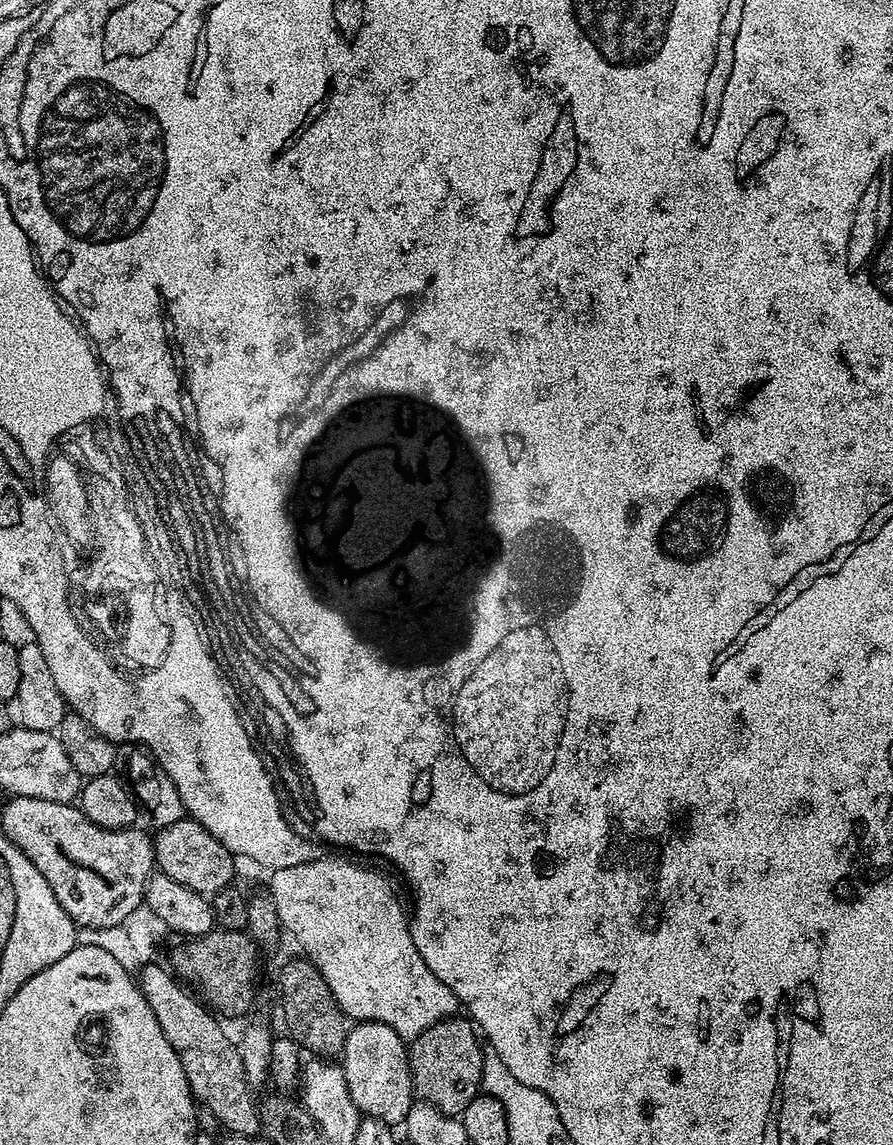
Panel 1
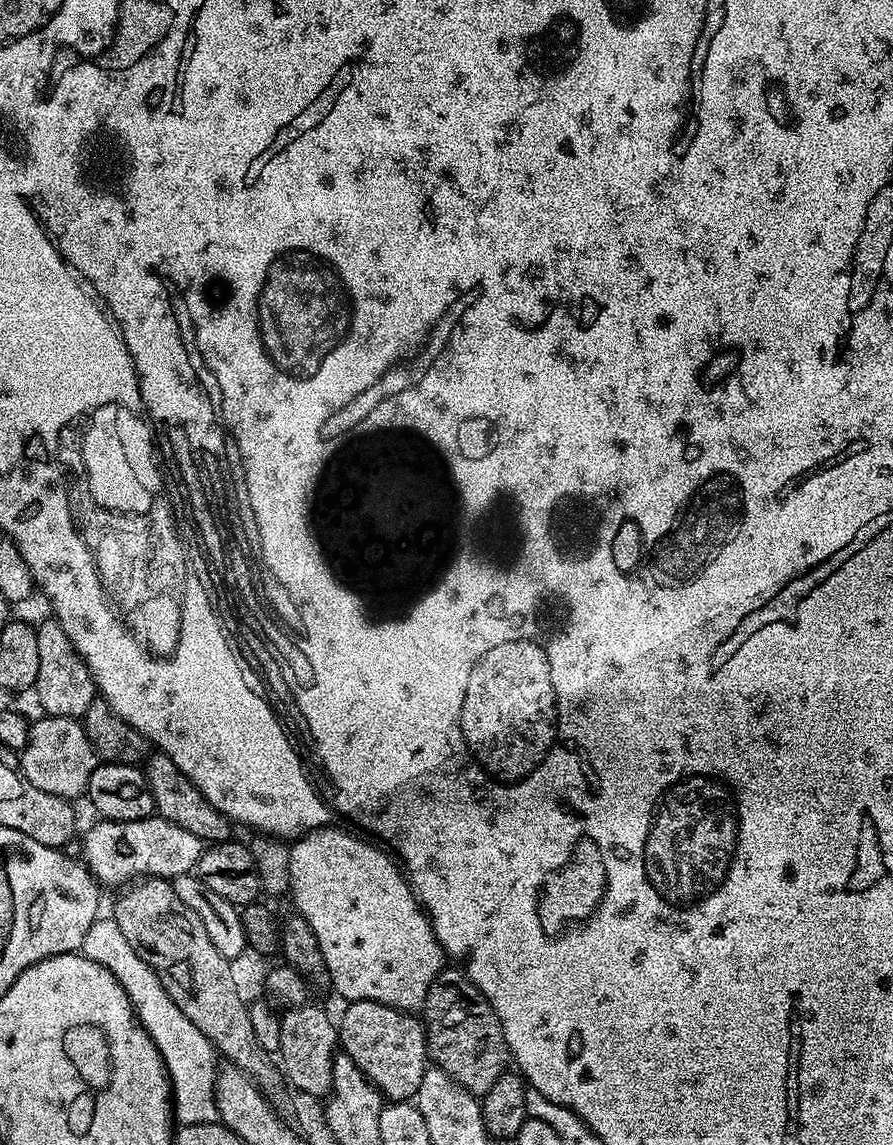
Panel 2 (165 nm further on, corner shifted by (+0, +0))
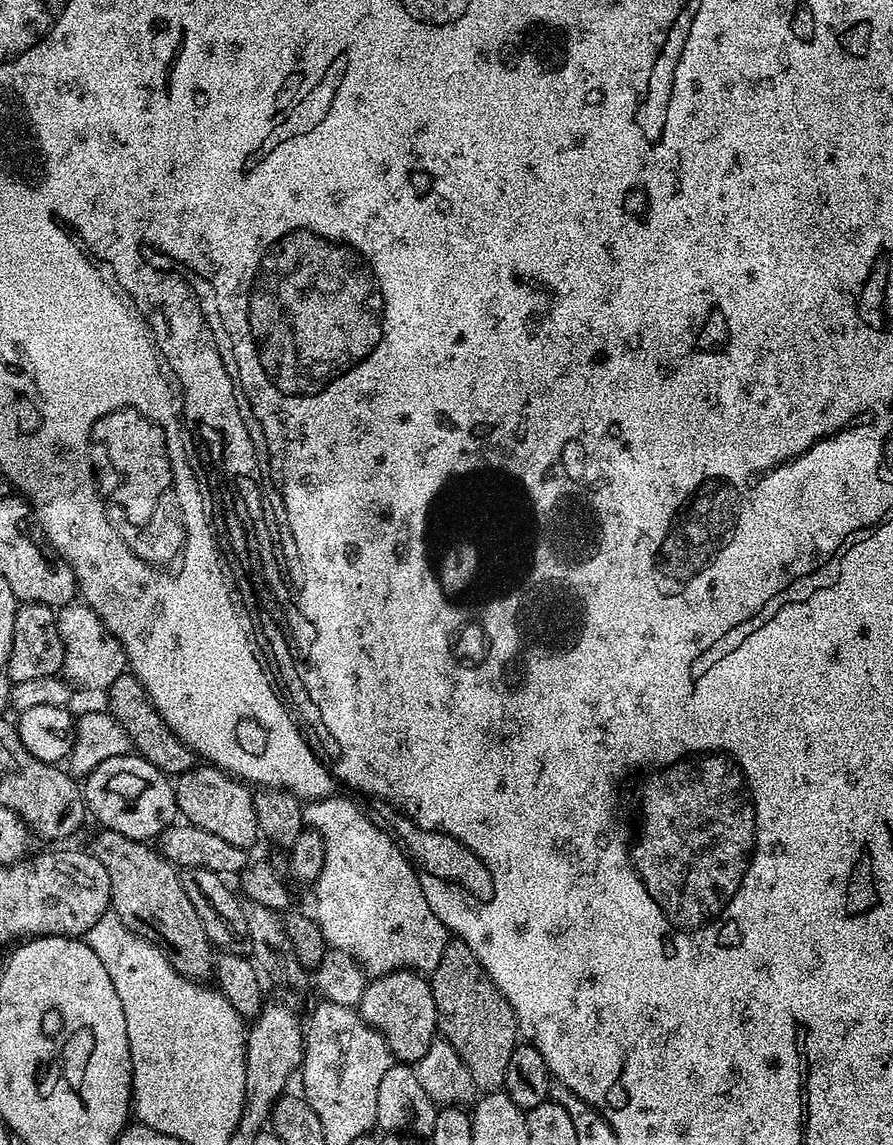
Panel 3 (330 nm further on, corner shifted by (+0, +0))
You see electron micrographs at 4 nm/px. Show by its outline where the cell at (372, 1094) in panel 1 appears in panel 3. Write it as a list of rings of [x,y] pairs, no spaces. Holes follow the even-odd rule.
[[[411,970],[388,972],[369,979],[358,1005],[360,1017],[382,1034],[386,1046],[397,1061],[415,1065],[437,1039],[436,1003],[431,983]]]

